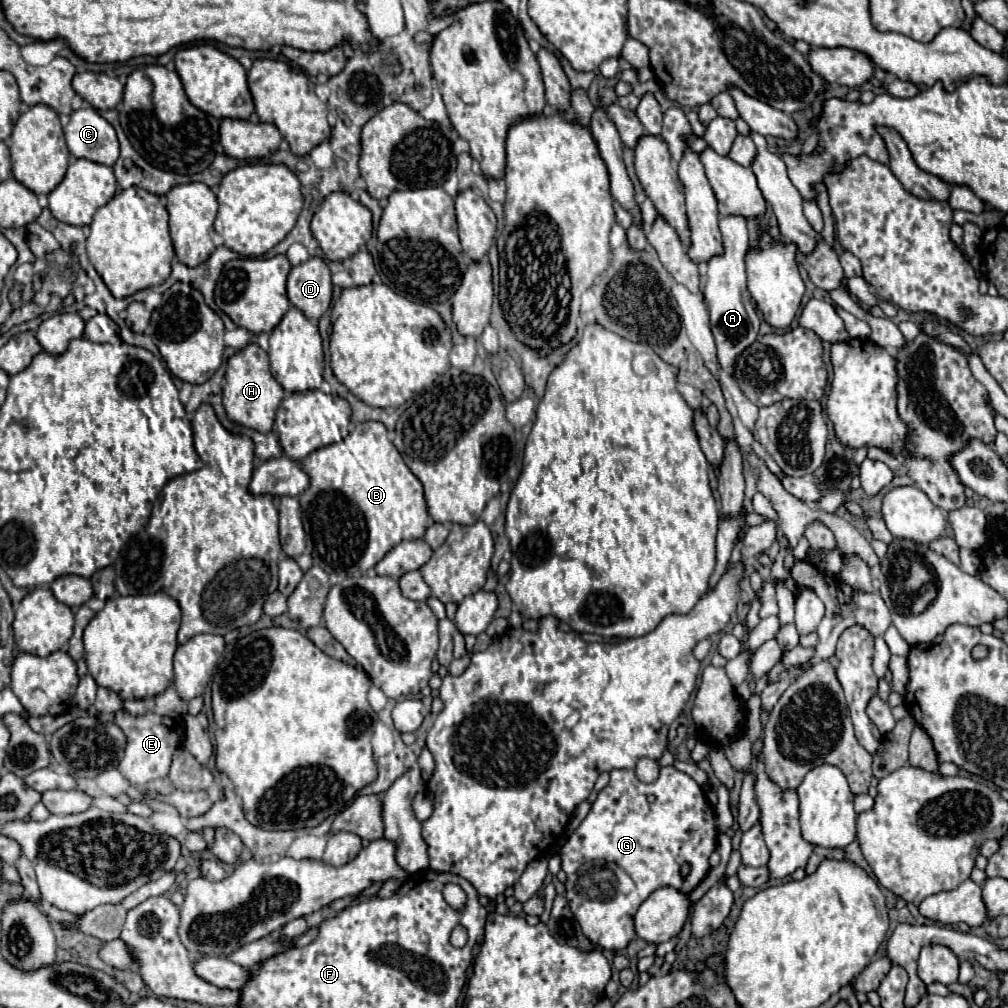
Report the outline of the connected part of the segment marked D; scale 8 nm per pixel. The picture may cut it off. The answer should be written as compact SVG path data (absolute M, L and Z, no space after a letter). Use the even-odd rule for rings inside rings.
M311 257L293 267L287 277L287 295L291 305L311 321L317 321L329 309L331 291L331 271L319 257Z

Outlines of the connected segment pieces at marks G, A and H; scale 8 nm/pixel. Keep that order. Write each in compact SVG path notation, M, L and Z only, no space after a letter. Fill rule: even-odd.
M673 765L661 767L659 779L647 785L635 777L633 769L613 769L609 783L597 793L591 811L559 851L561 869L567 873L565 897L569 899L569 907L585 937L601 949L619 951L635 939L633 915L639 905L663 885L673 885L685 893L691 893L705 873L709 873L709 855L715 851L715 847L717 829L713 807L707 803L703 789L687 773L677 771ZM647 795L653 795L655 801L649 803ZM683 863L689 863L687 877L681 877Z
M727 215L719 219L719 229L723 233L723 255L709 261L709 279L703 289L703 295L711 313L711 331L717 343L717 357L723 369L733 371L737 355L749 347L759 333L759 317L753 309L751 295L747 291L745 277L745 249L749 249L747 239L747 219L741 215Z
M251 343L227 361L223 405L225 405L227 417L233 423L255 429L259 433L269 433L275 421L277 407L283 397L285 397L283 387L275 381L275 377L269 371L269 355L259 345Z

